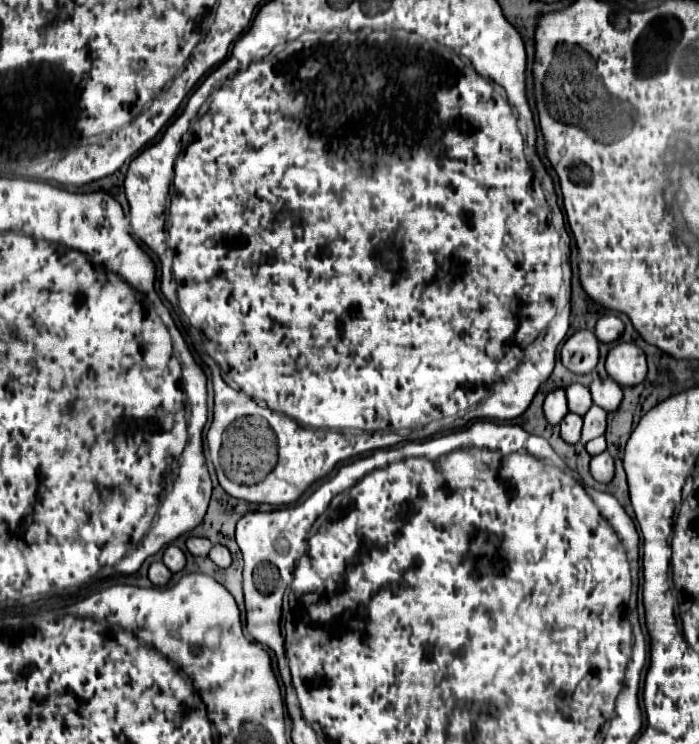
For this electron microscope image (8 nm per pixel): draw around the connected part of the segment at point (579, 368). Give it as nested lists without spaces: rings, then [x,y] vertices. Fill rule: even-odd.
[[[578,331],[564,341],[560,351],[562,365],[576,373],[586,375],[592,373],[598,365],[598,339],[592,331]]]

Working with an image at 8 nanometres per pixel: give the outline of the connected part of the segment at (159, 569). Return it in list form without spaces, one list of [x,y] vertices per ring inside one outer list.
[[[152,563],[150,571],[148,571],[148,579],[156,585],[156,587],[166,587],[166,583],[170,581],[172,573],[164,563]]]

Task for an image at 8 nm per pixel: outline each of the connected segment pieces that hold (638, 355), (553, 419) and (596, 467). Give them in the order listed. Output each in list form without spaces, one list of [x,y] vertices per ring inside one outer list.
[[[632,343],[614,345],[606,357],[606,371],[620,387],[634,387],[642,383],[648,371],[644,351]]]
[[[556,389],[552,393],[546,395],[546,401],[544,401],[544,415],[548,419],[550,425],[558,425],[564,415],[568,413],[568,405],[566,405],[566,393],[562,389]]]
[[[608,451],[592,457],[590,461],[590,473],[598,483],[610,483],[614,477],[614,459]]]

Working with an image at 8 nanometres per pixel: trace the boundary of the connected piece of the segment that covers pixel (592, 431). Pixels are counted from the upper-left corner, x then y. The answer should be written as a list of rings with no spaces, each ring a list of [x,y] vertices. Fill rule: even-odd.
[[[592,405],[590,411],[584,415],[584,427],[582,427],[582,439],[580,443],[586,445],[588,441],[604,435],[606,431],[606,411],[602,411],[602,407]]]

